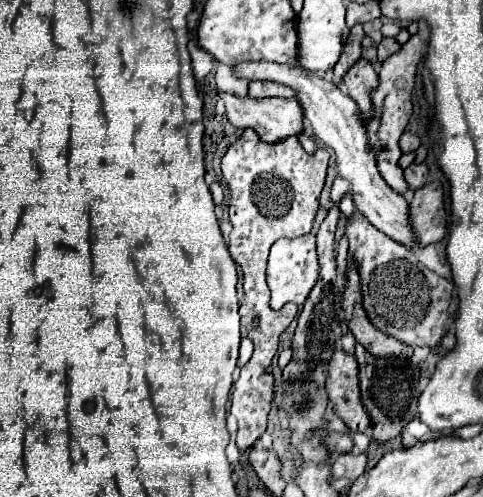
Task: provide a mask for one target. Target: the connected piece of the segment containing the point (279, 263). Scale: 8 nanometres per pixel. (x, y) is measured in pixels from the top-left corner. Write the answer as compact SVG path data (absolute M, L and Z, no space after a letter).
M313 234L295 238L295 240L287 240L287 238L277 240L271 246L269 264L267 264L267 286L271 290L269 306L273 310L283 308L283 304L287 304L287 302L295 302L301 306L305 302L309 290L315 286L317 274L319 274L319 262L317 262Z

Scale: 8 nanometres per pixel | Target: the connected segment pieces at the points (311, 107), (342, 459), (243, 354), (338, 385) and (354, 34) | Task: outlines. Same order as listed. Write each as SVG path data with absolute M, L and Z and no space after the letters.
M241 62L239 66L233 68L233 72L239 78L247 80L271 80L285 84L293 90L297 90L297 100L303 106L305 118L309 120L315 138L329 146L335 152L335 162L337 162L337 174L351 184L351 196L357 206L357 210L383 234L393 238L395 242L413 248L415 246L415 234L411 232L409 226L409 204L407 200L391 190L387 182L381 178L375 162L375 154L371 154L369 142L367 142L367 130L359 118L359 108L357 104L349 98L347 92L343 92L339 86L333 82L303 70L301 66L283 66L275 62Z
M365 452L339 454L333 462L333 478L355 480L355 478L365 474L365 466L367 466L367 454Z
M243 338L243 340L241 340L241 350L239 350L239 362L237 362L237 366L239 366L239 368L245 366L245 364L249 362L251 354L253 354L253 342L247 340L247 338Z
M335 348L331 362L327 362L327 394L333 404L335 414L353 430L353 432L369 432L371 418L361 404L359 396L359 374L357 362L353 354Z
M355 24L351 28L351 34L347 38L347 44L345 44L345 50L337 62L337 66L333 68L333 74L335 74L335 84L341 84L341 78L343 74L347 72L347 68L351 66L351 62L355 62L359 56L361 56L361 40L363 40L365 32L363 32L363 26L361 24Z

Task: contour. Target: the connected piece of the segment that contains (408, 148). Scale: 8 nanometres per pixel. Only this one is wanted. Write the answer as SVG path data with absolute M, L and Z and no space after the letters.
M403 132L401 140L399 140L399 148L401 148L403 154L407 154L407 152L415 152L415 150L419 148L419 138L417 138L417 134Z

